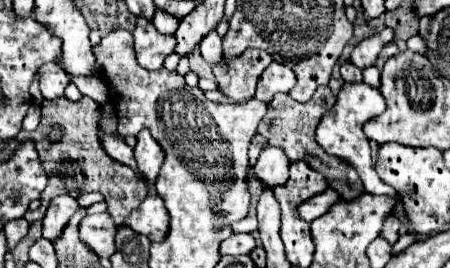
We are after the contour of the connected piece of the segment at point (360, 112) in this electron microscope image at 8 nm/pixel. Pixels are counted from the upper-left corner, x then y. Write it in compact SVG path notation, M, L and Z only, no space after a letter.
M345 84L337 96L335 106L321 118L317 126L317 144L329 154L339 160L345 160L349 166L353 166L369 194L393 194L393 188L385 184L377 172L373 170L373 160L371 160L371 148L369 140L363 134L363 124L377 118L385 110L385 100L379 90L367 86L367 84Z

